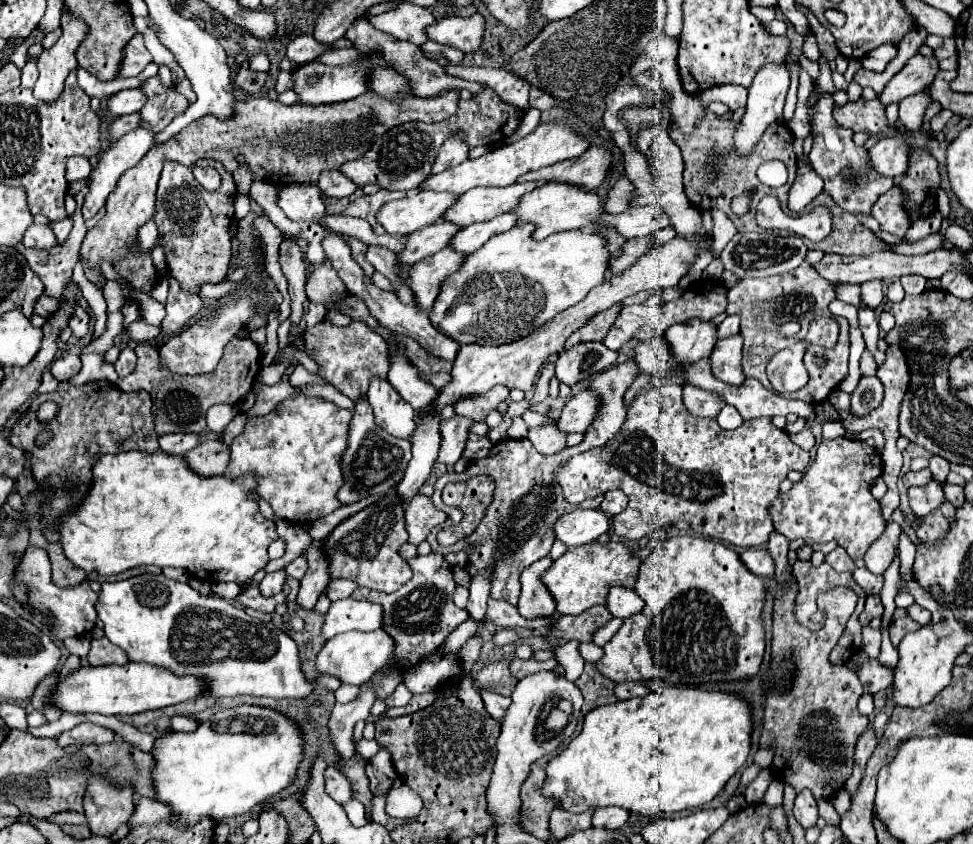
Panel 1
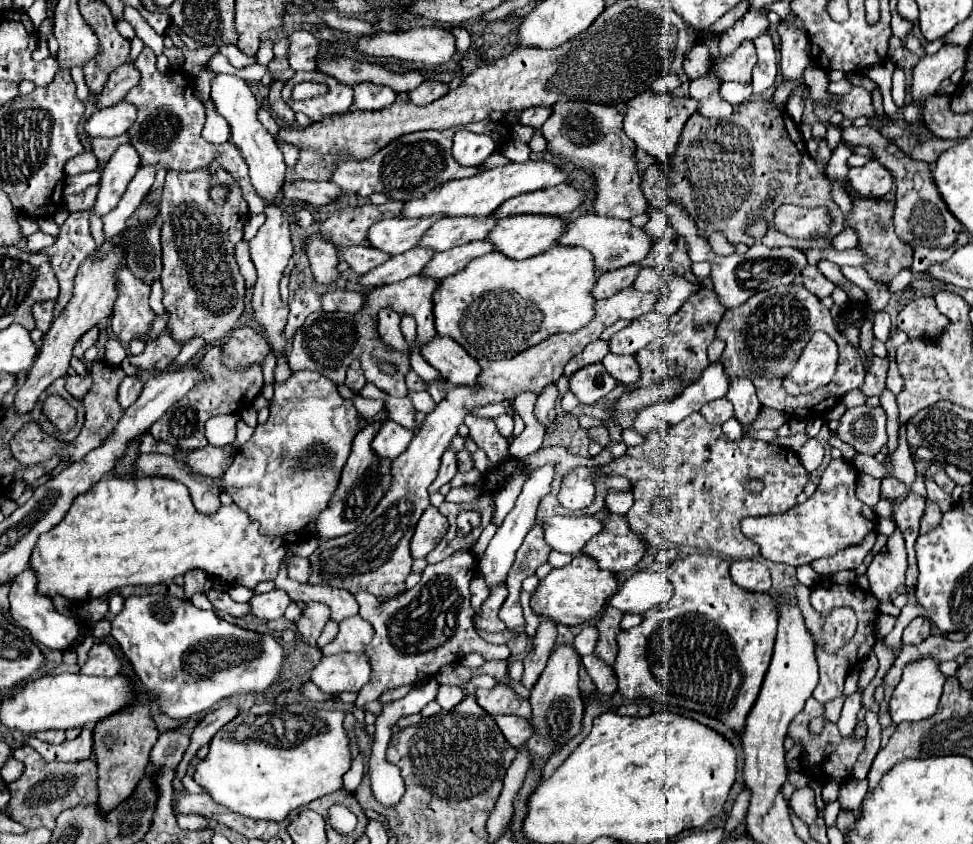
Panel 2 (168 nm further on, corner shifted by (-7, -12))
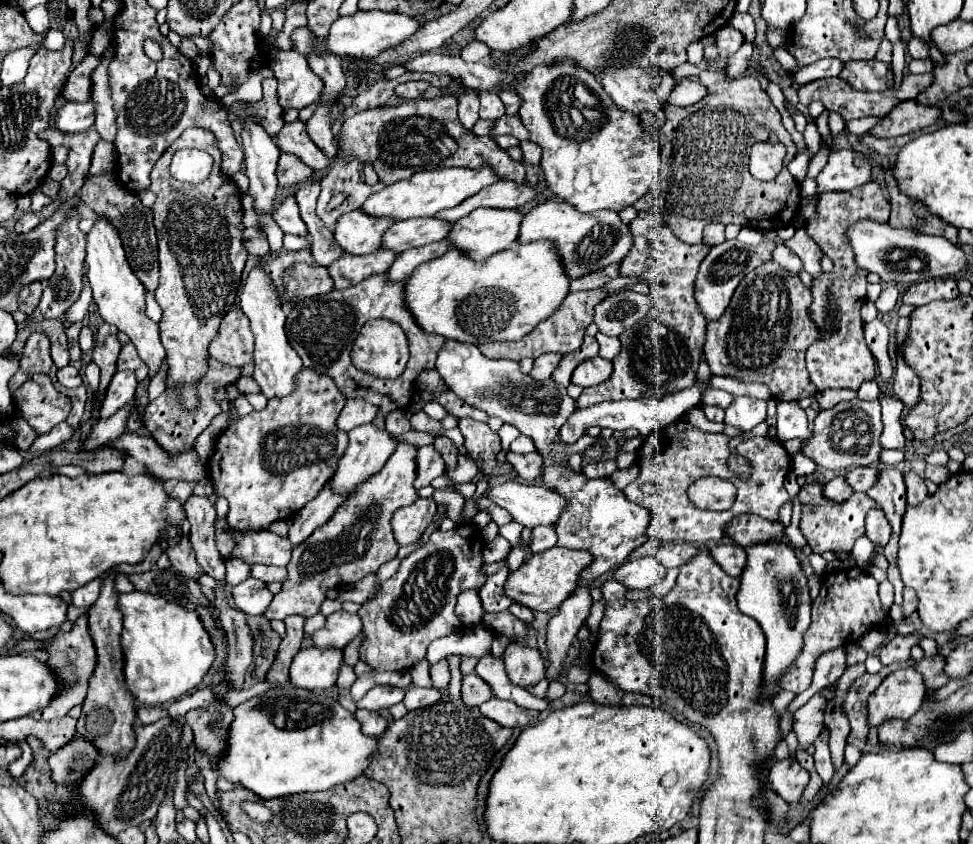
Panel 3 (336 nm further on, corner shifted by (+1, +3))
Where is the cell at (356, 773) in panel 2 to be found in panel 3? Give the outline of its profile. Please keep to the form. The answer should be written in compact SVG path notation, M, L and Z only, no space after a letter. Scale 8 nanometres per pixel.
M357 709L355 713L361 729L363 729L363 735L381 735L385 729L387 729L387 721L375 713L375 711L367 711L367 709Z

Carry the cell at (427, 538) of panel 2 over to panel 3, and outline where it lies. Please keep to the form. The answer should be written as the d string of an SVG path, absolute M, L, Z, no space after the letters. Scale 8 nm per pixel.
M433 497L417 499L413 505L403 507L393 517L393 533L399 545L411 545L419 541L423 531L431 525L437 513L437 503Z

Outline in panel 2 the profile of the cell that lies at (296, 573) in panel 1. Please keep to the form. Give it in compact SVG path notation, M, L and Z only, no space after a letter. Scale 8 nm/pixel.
M293 556L287 564L287 574L289 578L297 580L297 582L307 582L309 576L309 560L307 558L297 558Z

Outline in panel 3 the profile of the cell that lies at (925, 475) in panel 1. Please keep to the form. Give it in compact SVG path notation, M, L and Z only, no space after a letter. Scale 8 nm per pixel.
M855 467L847 473L847 483L853 487L853 491L867 491L875 481L879 479L877 467Z

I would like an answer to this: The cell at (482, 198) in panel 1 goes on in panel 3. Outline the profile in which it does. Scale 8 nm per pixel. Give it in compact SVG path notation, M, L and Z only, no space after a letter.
M415 217L415 221L397 221L385 235L383 247L403 253L411 247L421 247L433 241L441 241L451 231L449 221L439 221L437 217Z

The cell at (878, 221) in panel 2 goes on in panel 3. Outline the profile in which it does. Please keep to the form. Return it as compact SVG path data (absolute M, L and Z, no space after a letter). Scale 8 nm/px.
M869 181L867 185L855 187L851 191L821 193L817 219L805 223L805 231L819 243L823 253L835 263L835 269L831 273L823 273L821 277L817 277L811 287L813 303L809 309L813 321L821 327L823 337L821 341L814 342L807 349L805 361L811 381L819 391L839 389L839 387L859 389L863 381L875 379L877 375L875 357L871 357L871 351L867 349L863 337L863 321L859 315L869 285L867 271L855 265L855 253L851 253L851 245L847 245L847 237L843 237L847 225L853 225L855 221L861 219L871 219L879 223L887 223L889 219L889 201L885 199L879 183L875 181Z

